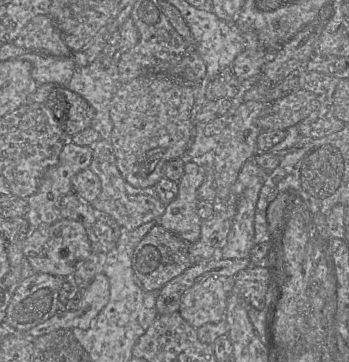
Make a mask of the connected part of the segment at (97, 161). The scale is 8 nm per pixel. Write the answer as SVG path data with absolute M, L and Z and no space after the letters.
M100 139L95 144L92 145L92 159L89 166L90 170L95 173L100 179L101 183L101 192L98 198L91 203L92 208L98 213L105 213L113 218L119 226L125 231L132 231L144 223L148 223L150 221L158 221L159 218L163 215L166 209L166 205L172 202L178 194L178 184L177 182L171 181L166 177L162 177L154 187L149 188L136 188L129 184L120 174L114 149L109 140Z

